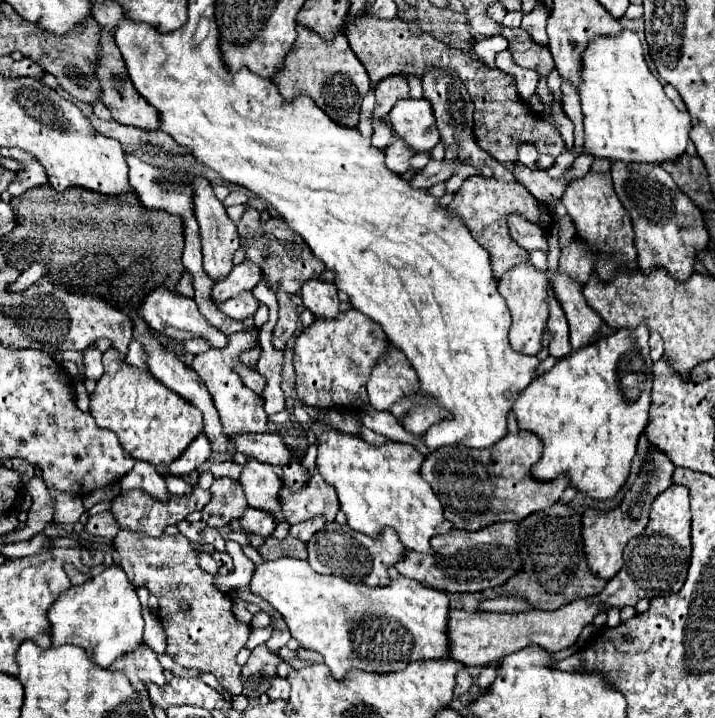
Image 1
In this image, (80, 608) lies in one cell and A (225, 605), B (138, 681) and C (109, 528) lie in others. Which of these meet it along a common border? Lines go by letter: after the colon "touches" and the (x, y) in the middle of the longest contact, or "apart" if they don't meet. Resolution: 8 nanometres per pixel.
A: touches (127, 576)
B: touches (123, 655)
C: apart

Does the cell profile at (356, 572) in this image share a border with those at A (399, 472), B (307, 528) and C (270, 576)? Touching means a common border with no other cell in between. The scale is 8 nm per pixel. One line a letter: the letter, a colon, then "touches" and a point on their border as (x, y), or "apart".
A: touches (381, 535)
B: touches (316, 532)
C: touches (349, 579)

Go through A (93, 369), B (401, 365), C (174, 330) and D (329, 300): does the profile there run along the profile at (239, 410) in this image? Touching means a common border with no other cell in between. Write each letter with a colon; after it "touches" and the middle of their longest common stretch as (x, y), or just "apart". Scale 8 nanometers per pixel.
A: apart
B: apart
C: touches (224, 346)
D: apart

